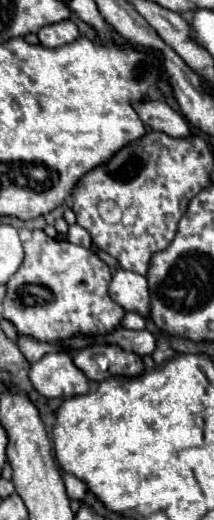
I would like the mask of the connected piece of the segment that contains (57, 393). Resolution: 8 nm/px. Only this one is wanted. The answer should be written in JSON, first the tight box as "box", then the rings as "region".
{"box":[29,351,89,399],"region":[[[65,351],[43,355],[31,365],[29,379],[43,397],[69,399],[89,391],[89,379]]]}

